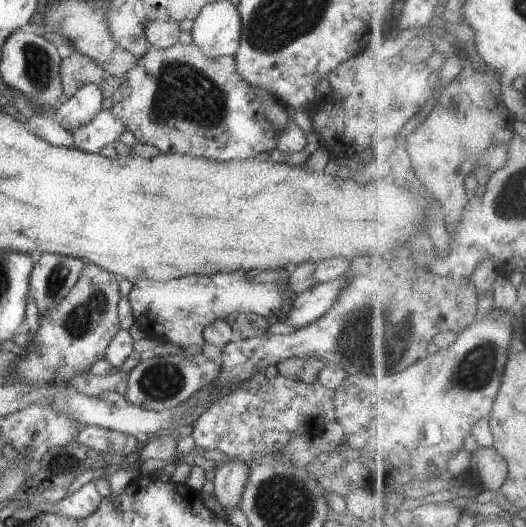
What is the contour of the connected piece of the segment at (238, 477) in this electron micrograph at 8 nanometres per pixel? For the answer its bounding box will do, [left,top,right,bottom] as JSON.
[213,459,249,509]

